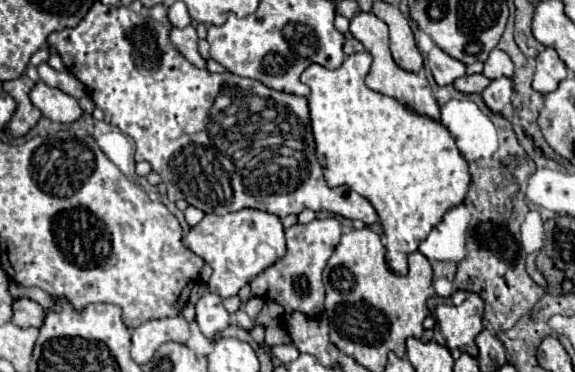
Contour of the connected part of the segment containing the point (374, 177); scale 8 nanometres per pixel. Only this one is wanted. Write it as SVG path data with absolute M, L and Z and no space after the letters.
M366 51L348 55L346 61L334 71L314 63L302 73L302 83L306 83L312 91L308 97L312 133L326 183L330 187L348 185L374 205L383 229L381 240L386 248L386 262L392 271L406 275L406 255L418 249L418 245L428 237L432 227L442 221L448 209L464 203L470 187L468 161L462 157L454 137L440 121L412 111L394 97L370 91L364 85L364 77L368 75L370 63L372 55Z

